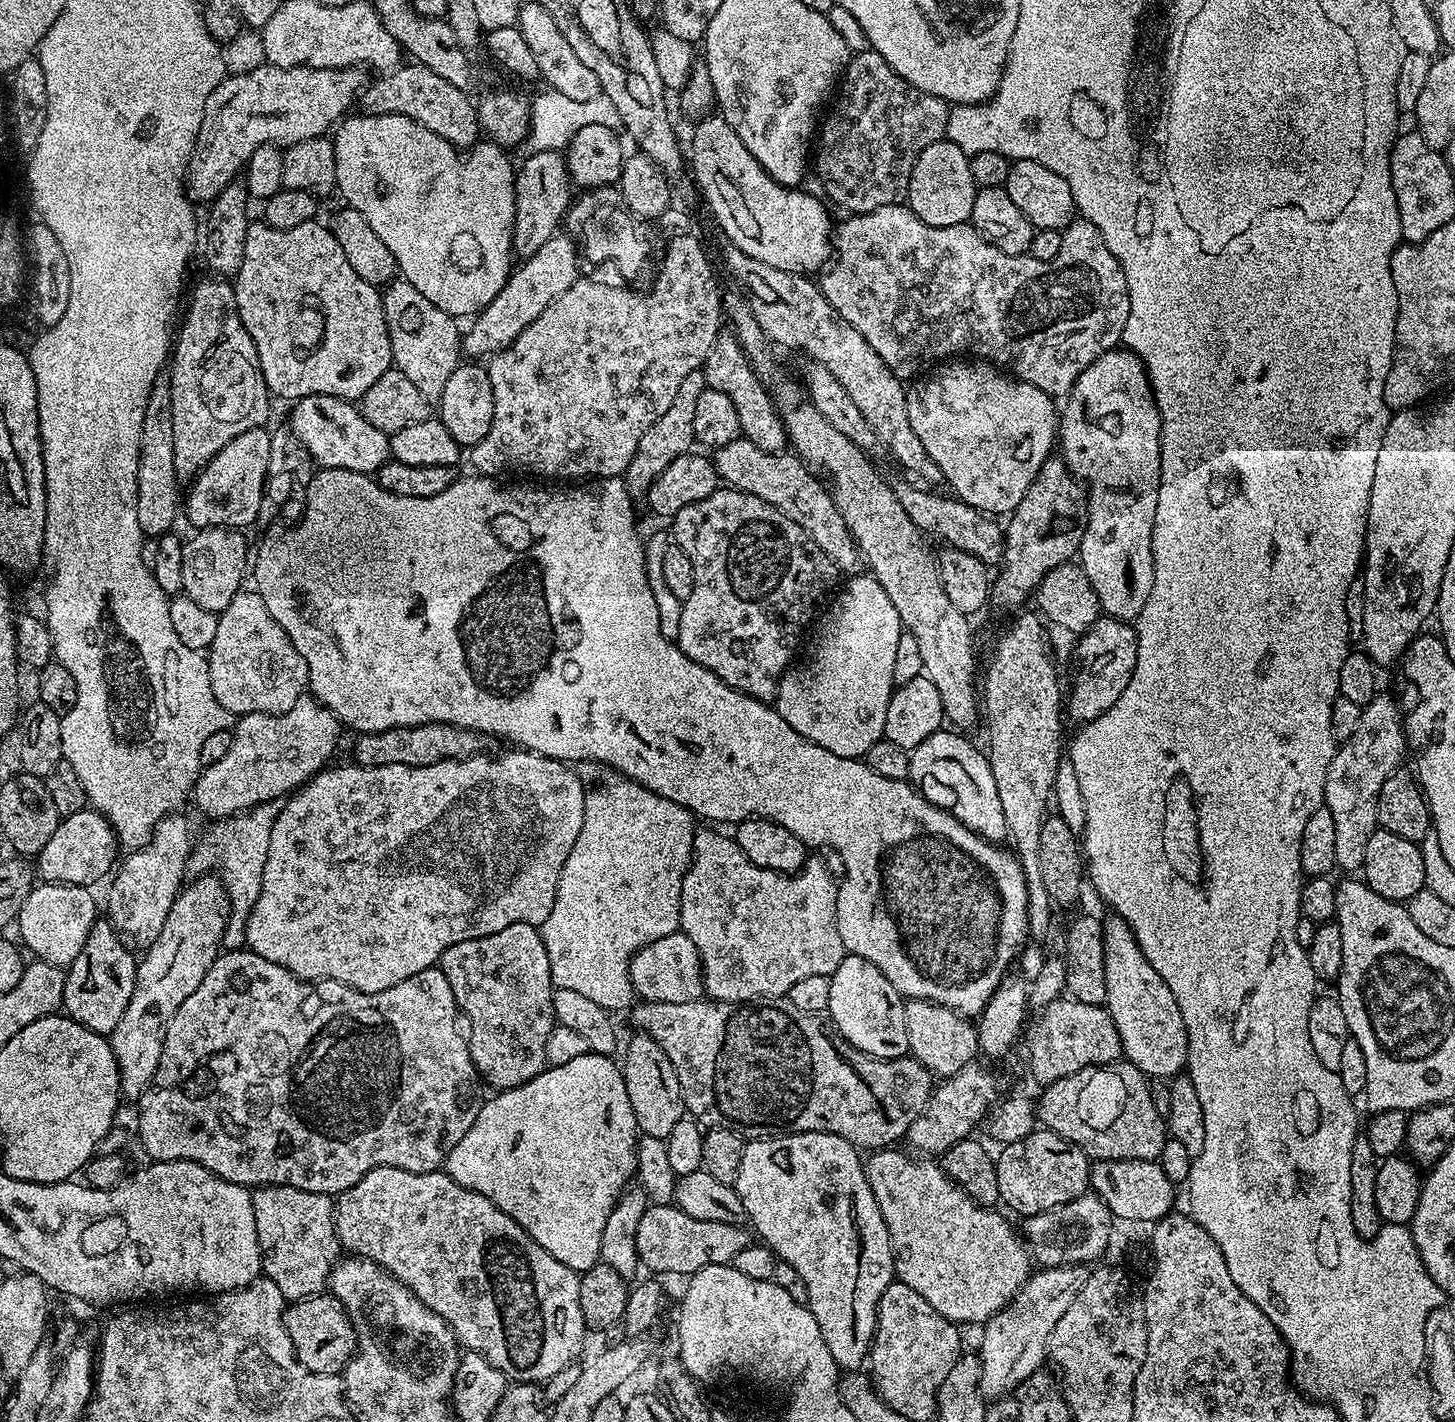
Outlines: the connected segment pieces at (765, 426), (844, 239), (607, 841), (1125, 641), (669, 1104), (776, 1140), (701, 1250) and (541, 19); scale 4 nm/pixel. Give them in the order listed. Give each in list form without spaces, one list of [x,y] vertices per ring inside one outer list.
[[[721,334],[716,338],[716,345],[710,350],[707,360],[702,369],[704,383],[714,390],[722,390],[732,402],[734,410],[738,410],[738,422],[743,439],[754,442],[764,452],[775,452],[777,454],[785,451],[788,444],[788,434],[784,431],[784,421],[781,413],[776,412],[772,405],[773,393],[758,378],[748,361],[748,355],[740,348],[735,335]]]
[[[891,204],[882,206],[878,210],[852,214],[847,217],[848,221],[844,225],[837,227],[834,232],[834,259],[819,273],[818,283],[822,294],[842,314],[842,318],[850,326],[854,326],[874,346],[878,358],[886,362],[886,366],[894,375],[907,378],[915,377],[923,364],[928,364],[931,360],[943,361],[945,358],[955,357],[957,354],[967,354],[972,358],[979,358],[984,362],[991,362],[1001,369],[1007,370],[1017,380],[1024,380],[1030,386],[1038,386],[1046,395],[1053,398],[1067,397],[1068,391],[1074,386],[1078,374],[1086,370],[1101,356],[1103,352],[1111,352],[1113,348],[1121,343],[1126,326],[1126,318],[1130,318],[1130,294],[1126,286],[1126,274],[1114,254],[1110,254],[1110,246],[1102,242],[1102,234],[1098,234],[1089,220],[1083,218],[1073,219],[1067,228],[1063,229],[1064,237],[1062,238],[1062,250],[1058,250],[1058,258],[1050,262],[1033,260],[1031,256],[1025,254],[1015,256],[1006,254],[998,250],[977,228],[972,227],[971,223],[959,224],[958,226],[942,226],[935,228],[922,218],[918,218],[912,213],[912,209],[904,204]]]
[[[585,760],[579,765],[578,775],[581,782],[587,788],[584,793],[584,821],[582,830],[578,830],[578,838],[570,850],[570,858],[566,858],[566,866],[562,866],[562,874],[558,882],[558,890],[554,898],[554,910],[550,910],[550,918],[546,918],[544,924],[539,925],[540,937],[546,946],[546,958],[550,958],[550,974],[552,983],[556,988],[574,990],[583,997],[590,998],[609,1014],[616,1014],[625,1008],[631,1009],[634,1004],[632,983],[628,977],[628,967],[632,961],[632,955],[645,948],[650,942],[654,942],[663,936],[674,934],[680,927],[680,891],[682,890],[682,878],[688,873],[692,864],[692,843],[698,831],[697,817],[693,816],[689,808],[682,807],[678,802],[670,802],[670,798],[662,798],[654,794],[649,788],[622,775],[616,769],[606,764],[599,764],[597,760]]]
[[[1101,615],[1075,642],[1076,673],[1072,676],[1072,693],[1066,696],[1066,712],[1079,722],[1087,722],[1114,706],[1122,698],[1122,690],[1130,686],[1138,662],[1136,629],[1127,620]]]
[[[636,1034],[624,1048],[622,1071],[637,1129],[645,1136],[667,1140],[670,1130],[674,1130],[674,1126],[678,1126],[678,1122],[685,1119],[686,1109],[678,1074],[674,1074],[674,1066],[670,1066],[666,1050],[662,1050],[662,1046],[658,1046],[658,1042],[654,1042],[654,1038],[647,1034]]]
[[[794,1132],[767,1138],[752,1138],[745,1143],[742,1160],[739,1163],[737,1180],[734,1185],[738,1198],[742,1198],[742,1206],[746,1206],[747,1223],[751,1225],[754,1232],[754,1227],[756,1227],[756,1232],[760,1235],[757,1237],[767,1244],[783,1263],[794,1266],[794,1270],[798,1270],[802,1282],[806,1282],[807,1306],[814,1314],[814,1322],[818,1322],[818,1330],[822,1330],[822,1338],[826,1341],[826,1347],[829,1348],[830,1354],[834,1354],[834,1362],[841,1370],[856,1370],[861,1367],[860,1363],[863,1360],[865,1363],[876,1334],[878,1302],[882,1298],[886,1286],[893,1284],[896,1275],[896,1259],[892,1253],[890,1230],[886,1230],[886,1222],[882,1218],[882,1210],[878,1210],[878,1202],[874,1198],[874,1190],[870,1190],[865,1161],[862,1156],[860,1160],[860,1156],[861,1153],[858,1149],[850,1142],[846,1142],[846,1138],[842,1138],[838,1134]]]
[[[645,1218],[642,1222],[638,1222],[638,1234],[636,1235],[638,1258],[645,1269],[648,1267],[652,1271],[649,1273],[660,1274],[656,1272],[665,1272],[668,1276],[684,1276],[683,1278],[690,1278],[695,1272],[702,1270],[706,1266],[731,1264],[734,1254],[739,1254],[741,1250],[746,1250],[750,1243],[750,1237],[748,1237],[749,1229],[747,1227],[727,1224],[726,1222],[689,1220],[687,1218],[679,1219],[652,1220],[652,1218]]]
[[[539,2],[521,3],[518,27],[522,38],[526,38],[526,43],[530,46],[530,50],[538,62],[539,79],[545,80],[548,83],[545,85],[551,91],[566,94],[566,98],[574,98],[574,102],[590,102],[590,98],[598,98],[602,95],[598,74],[594,74],[594,70],[589,70],[580,61],[578,54],[574,54],[570,42],[566,42],[562,30],[558,30],[558,22],[554,22],[554,18],[550,14],[550,10],[546,10],[546,6],[542,6]]]

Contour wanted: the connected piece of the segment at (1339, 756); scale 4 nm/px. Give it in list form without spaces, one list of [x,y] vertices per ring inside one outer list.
[[[1378,694],[1372,699],[1369,704],[1363,705],[1360,709],[1360,717],[1358,718],[1358,727],[1354,729],[1354,734],[1350,734],[1350,738],[1343,741],[1337,747],[1334,758],[1330,762],[1330,770],[1326,774],[1326,786],[1324,787],[1324,803],[1323,807],[1330,810],[1330,814],[1334,814],[1334,854],[1336,855],[1336,868],[1342,870],[1345,868],[1345,873],[1356,874],[1364,867],[1364,859],[1366,858],[1366,842],[1370,842],[1370,834],[1375,832],[1378,825],[1376,822],[1376,815],[1378,814],[1378,802],[1380,801],[1380,791],[1386,782],[1386,778],[1390,778],[1390,774],[1394,774],[1401,767],[1400,764],[1404,760],[1404,752],[1406,753],[1406,737],[1404,734],[1404,716],[1402,715],[1402,708],[1395,704],[1390,697],[1384,694]]]

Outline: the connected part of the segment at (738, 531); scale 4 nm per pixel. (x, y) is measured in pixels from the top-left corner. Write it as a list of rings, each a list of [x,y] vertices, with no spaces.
[[[721,486],[710,498],[678,510],[670,524],[674,543],[686,550],[694,566],[694,590],[682,602],[682,618],[678,618],[678,634],[674,637],[676,645],[686,658],[698,662],[698,666],[706,666],[726,686],[756,700],[775,701],[780,680],[793,663],[792,655],[800,644],[800,635],[812,615],[813,620],[817,615],[816,603],[837,587],[836,563],[826,558],[818,542],[785,512],[731,486]]]

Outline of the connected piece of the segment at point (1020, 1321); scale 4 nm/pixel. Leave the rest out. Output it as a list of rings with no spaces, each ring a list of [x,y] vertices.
[[[1087,1263],[1062,1264],[1058,1268],[1041,1267],[1033,1271],[1028,1281],[1020,1287],[1018,1294],[996,1316],[989,1318],[988,1323],[983,1325],[980,1336],[980,1365],[982,1366],[982,1378],[980,1379],[980,1392],[985,1398],[992,1396],[1004,1396],[1015,1393],[1016,1388],[1023,1380],[1030,1378],[1030,1374],[1041,1371],[1048,1355],[1048,1343],[1052,1337],[1054,1326],[1058,1326],[1058,1318],[1070,1310],[1070,1302],[1078,1298],[1078,1290],[1086,1286],[1090,1268]]]

